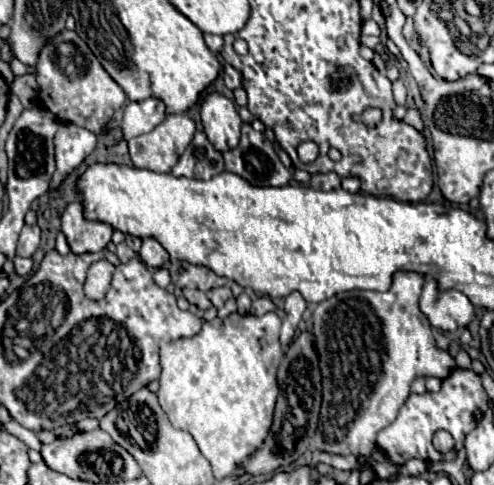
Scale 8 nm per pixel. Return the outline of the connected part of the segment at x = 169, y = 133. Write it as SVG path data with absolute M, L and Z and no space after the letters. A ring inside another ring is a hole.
M186 112L166 116L166 120L152 132L128 140L134 166L152 172L170 172L192 142L194 130L194 120Z

